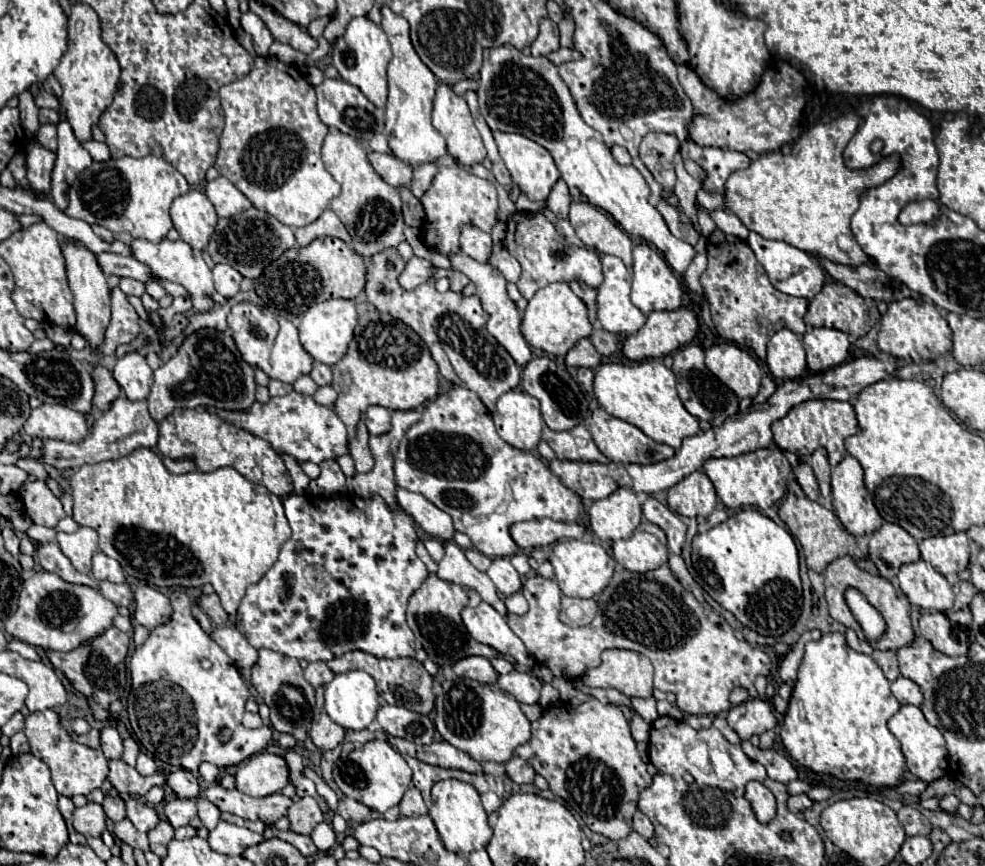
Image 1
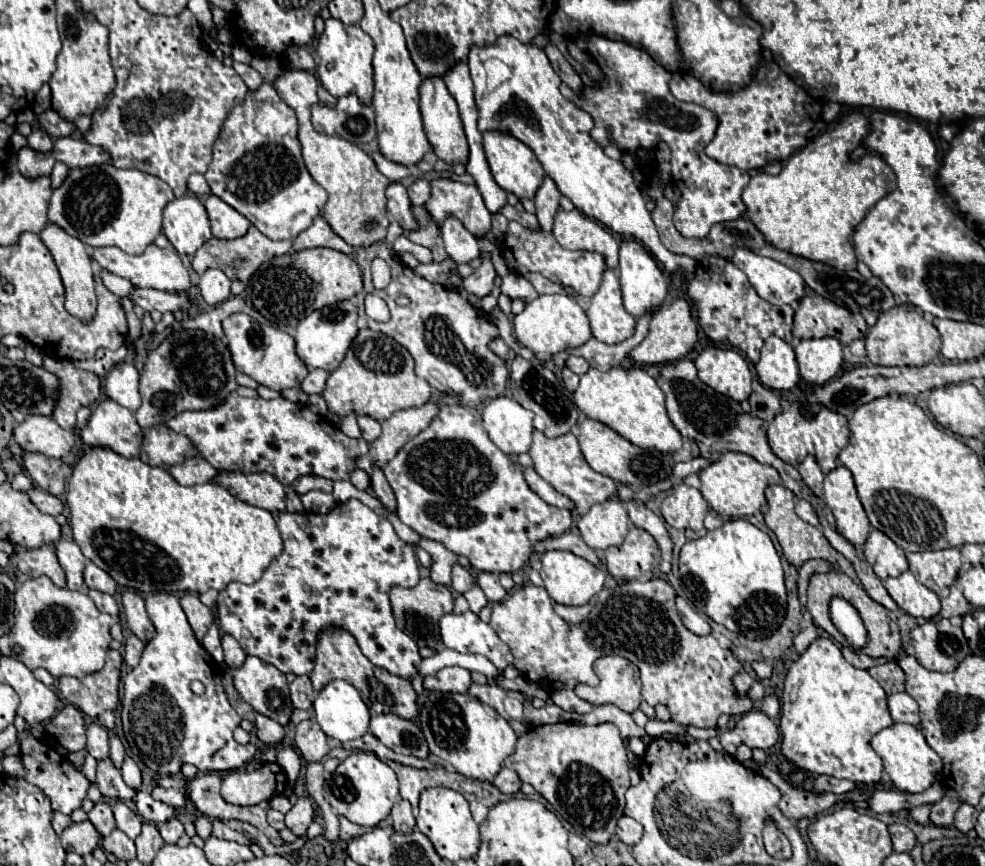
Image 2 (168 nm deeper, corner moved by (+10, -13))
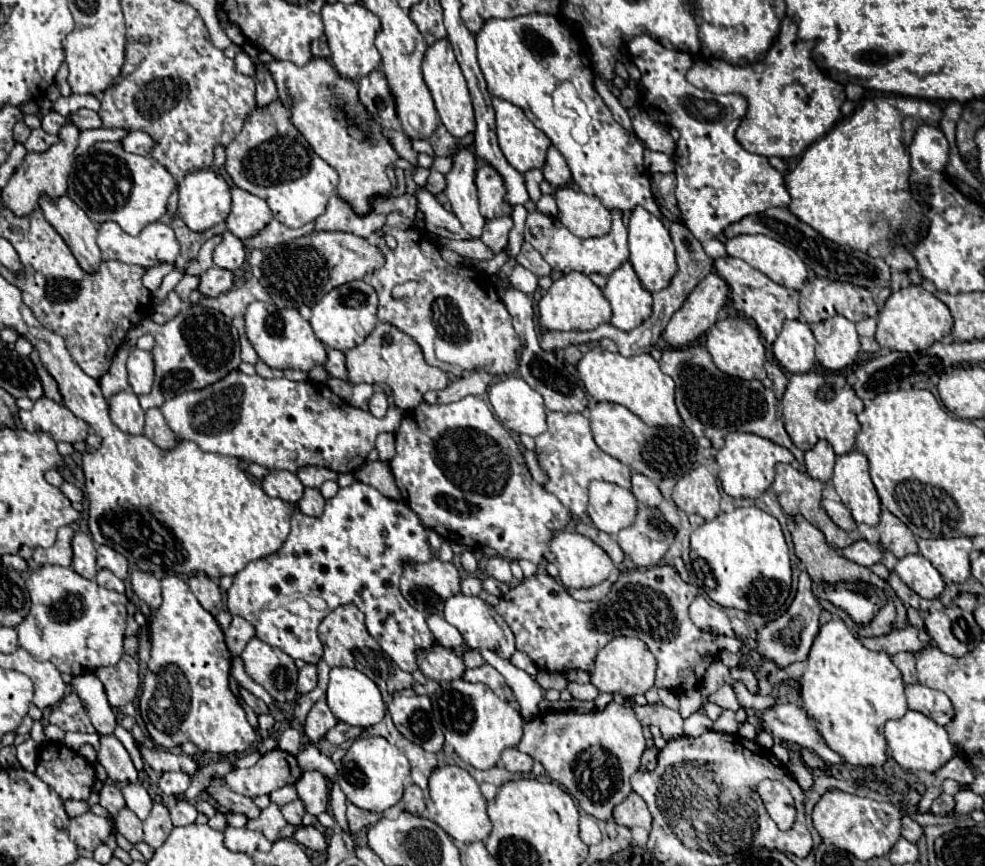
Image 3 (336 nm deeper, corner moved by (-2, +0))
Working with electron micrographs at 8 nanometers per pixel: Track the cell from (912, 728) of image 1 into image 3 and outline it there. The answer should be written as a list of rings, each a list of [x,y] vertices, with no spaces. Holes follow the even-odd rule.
[[[907,711],[901,719],[887,721],[885,737],[889,743],[889,755],[909,773],[915,773],[915,771],[935,773],[949,759],[953,759],[953,745],[949,741],[945,727],[937,725],[933,719],[929,719],[919,711]]]

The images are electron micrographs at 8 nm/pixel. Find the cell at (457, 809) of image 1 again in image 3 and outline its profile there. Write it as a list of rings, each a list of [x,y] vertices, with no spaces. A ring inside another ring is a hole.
[[[457,765],[437,767],[429,777],[429,817],[459,843],[475,843],[489,837],[491,821],[487,817],[487,801],[483,799],[477,781]]]

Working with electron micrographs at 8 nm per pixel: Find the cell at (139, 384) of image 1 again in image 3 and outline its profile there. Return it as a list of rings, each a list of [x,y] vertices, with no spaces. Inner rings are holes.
[[[131,349],[127,357],[129,385],[135,395],[145,395],[153,387],[153,355],[143,349]]]

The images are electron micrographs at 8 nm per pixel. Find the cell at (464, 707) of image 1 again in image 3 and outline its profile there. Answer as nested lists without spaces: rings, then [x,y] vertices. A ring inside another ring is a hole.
[[[455,679],[439,687],[437,707],[443,719],[445,743],[449,743],[455,753],[475,769],[491,769],[501,753],[509,747],[517,747],[523,735],[523,717],[507,701],[499,699],[483,683],[469,683],[465,679]]]

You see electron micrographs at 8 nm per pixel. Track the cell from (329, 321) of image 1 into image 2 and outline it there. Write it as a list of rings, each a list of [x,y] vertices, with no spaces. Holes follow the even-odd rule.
[[[349,300],[325,306],[321,310],[311,312],[307,318],[303,318],[297,324],[297,334],[295,334],[297,354],[307,366],[333,372],[335,368],[339,368],[339,364],[345,358],[345,354],[347,354],[353,338],[357,336],[357,332],[359,332],[359,328],[357,328],[357,308]]]

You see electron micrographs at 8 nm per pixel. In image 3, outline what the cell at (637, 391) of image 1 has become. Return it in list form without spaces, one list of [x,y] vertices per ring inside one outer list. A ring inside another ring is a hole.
[[[593,347],[583,355],[583,359],[577,365],[579,379],[583,381],[587,393],[595,401],[609,401],[619,403],[633,411],[639,419],[645,419],[649,427],[681,427],[681,415],[675,407],[675,383],[669,375],[665,375],[659,369],[659,363],[649,355],[633,355],[623,357],[619,353],[601,351],[599,347]]]

